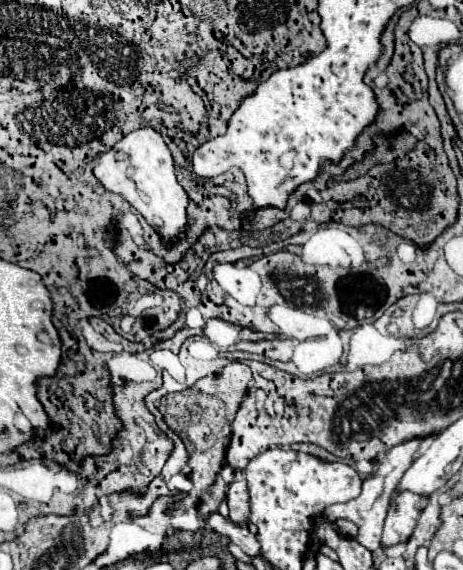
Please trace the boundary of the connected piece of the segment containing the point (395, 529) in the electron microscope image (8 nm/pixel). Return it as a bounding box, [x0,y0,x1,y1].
[381,492,427,546]

